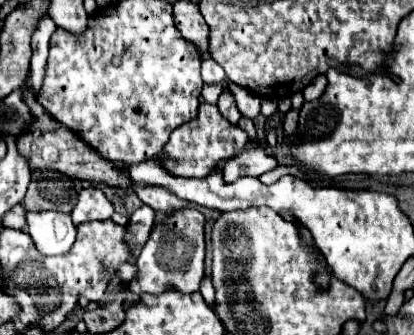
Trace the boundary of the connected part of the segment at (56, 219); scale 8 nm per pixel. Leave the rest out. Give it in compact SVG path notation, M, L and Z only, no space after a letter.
M27 211L27 231L41 255L63 255L75 243L75 225L67 213Z

